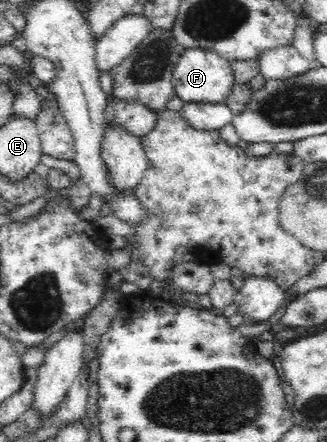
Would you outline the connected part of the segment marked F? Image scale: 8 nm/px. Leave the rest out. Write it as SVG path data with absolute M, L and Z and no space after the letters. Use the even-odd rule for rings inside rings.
M185 49L172 72L172 85L175 94L184 103L225 103L235 83L230 61L221 58L221 55L214 50Z

